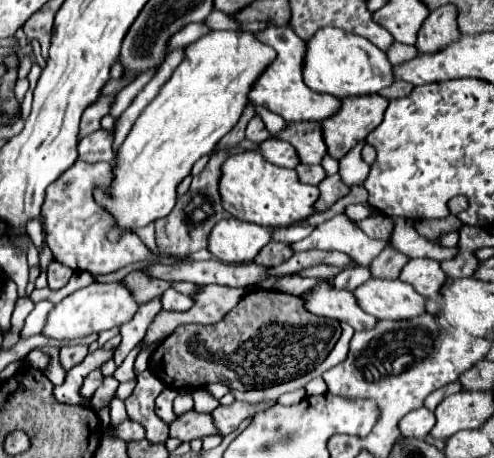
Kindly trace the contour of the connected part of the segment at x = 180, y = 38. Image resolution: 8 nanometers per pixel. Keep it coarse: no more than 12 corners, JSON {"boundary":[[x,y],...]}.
{"boundary":[[191,23],[171,35],[167,53],[173,49],[191,45],[209,27],[203,23]]}

